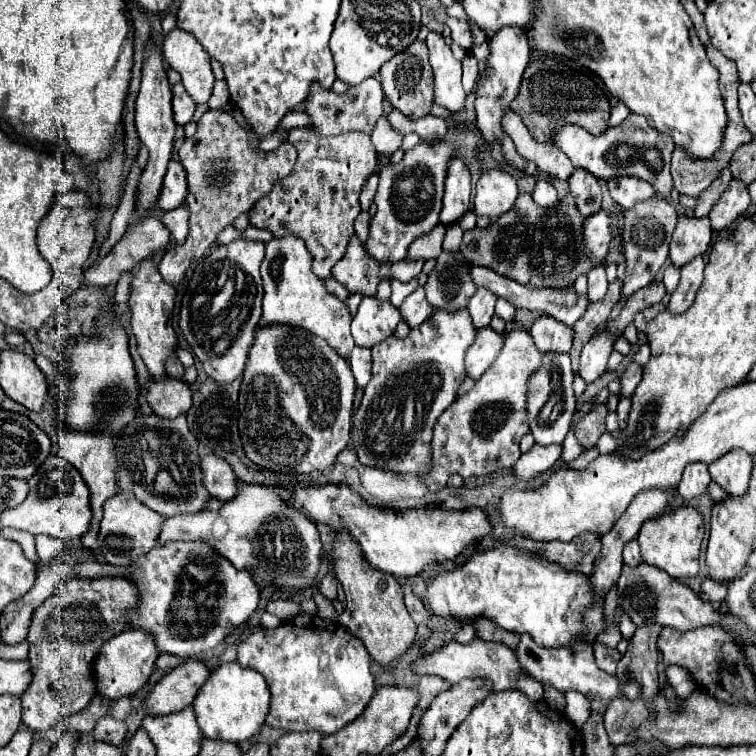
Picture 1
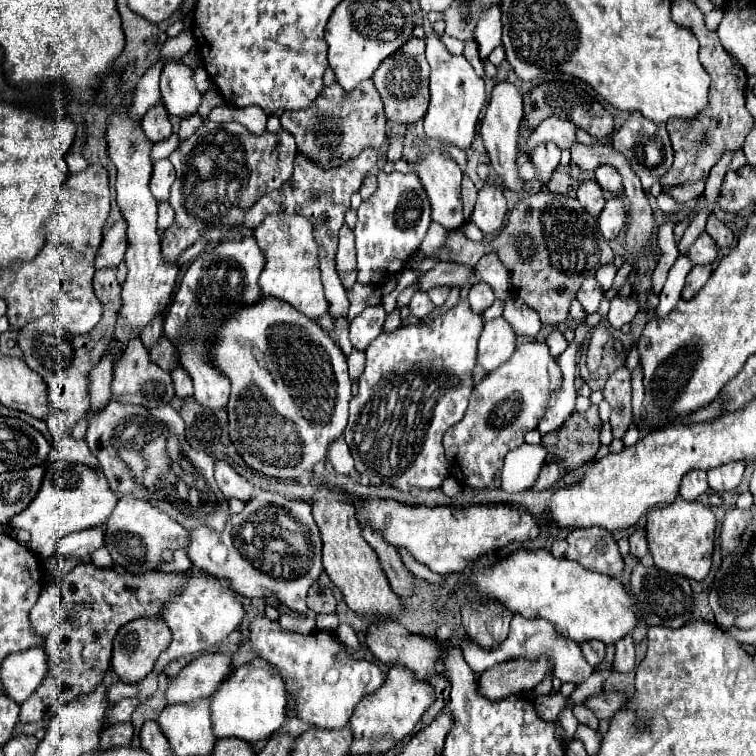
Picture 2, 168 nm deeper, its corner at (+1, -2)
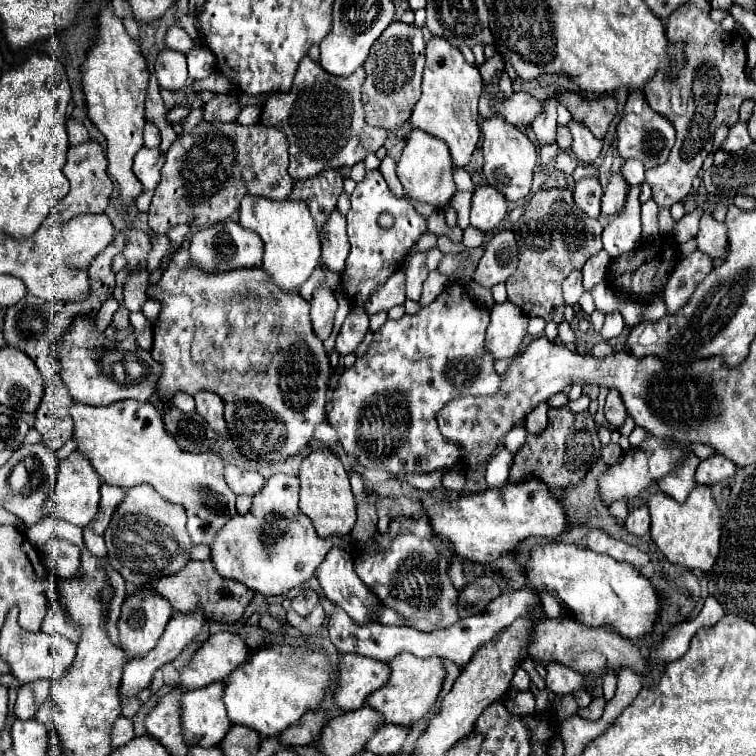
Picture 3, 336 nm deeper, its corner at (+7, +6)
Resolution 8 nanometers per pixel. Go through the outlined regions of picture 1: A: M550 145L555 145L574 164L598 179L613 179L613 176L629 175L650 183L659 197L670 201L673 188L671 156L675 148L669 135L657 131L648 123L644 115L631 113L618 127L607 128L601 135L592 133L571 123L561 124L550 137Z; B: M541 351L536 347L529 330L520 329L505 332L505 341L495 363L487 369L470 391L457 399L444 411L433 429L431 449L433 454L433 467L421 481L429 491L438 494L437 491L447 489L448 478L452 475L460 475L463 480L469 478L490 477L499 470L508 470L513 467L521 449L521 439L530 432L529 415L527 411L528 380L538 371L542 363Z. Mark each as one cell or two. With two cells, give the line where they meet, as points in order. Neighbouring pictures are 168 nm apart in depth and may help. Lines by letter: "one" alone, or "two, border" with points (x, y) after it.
A: one
B: one

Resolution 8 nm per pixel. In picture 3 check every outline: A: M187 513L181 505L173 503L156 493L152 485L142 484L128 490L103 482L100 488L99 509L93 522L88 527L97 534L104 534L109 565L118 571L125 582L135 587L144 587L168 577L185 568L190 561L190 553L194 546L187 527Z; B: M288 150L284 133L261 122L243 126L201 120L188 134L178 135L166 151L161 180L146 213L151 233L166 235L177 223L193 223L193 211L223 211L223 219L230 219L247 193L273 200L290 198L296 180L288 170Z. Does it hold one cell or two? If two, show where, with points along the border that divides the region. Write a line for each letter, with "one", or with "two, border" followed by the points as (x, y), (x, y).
A: two, border (126, 490), (124, 498), (108, 520), (103, 531), (104, 533)
B: one

